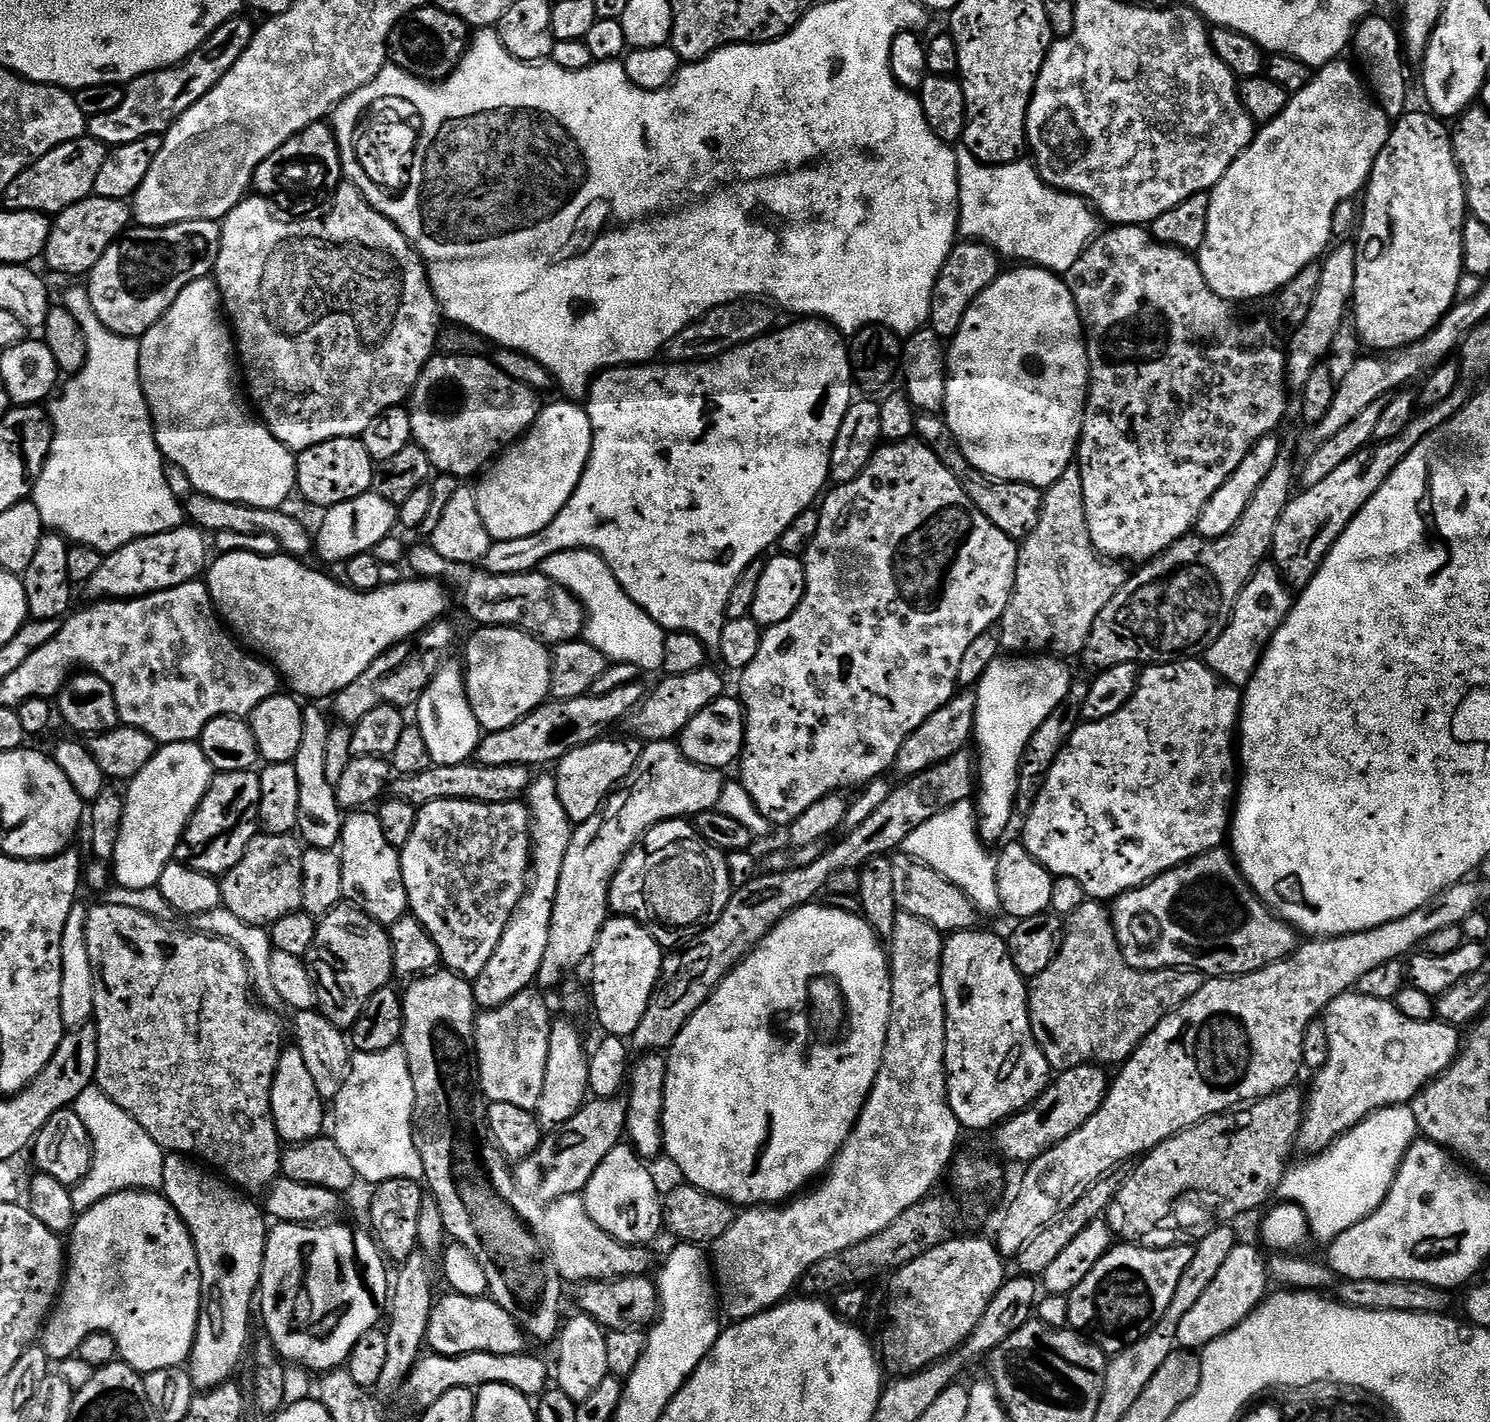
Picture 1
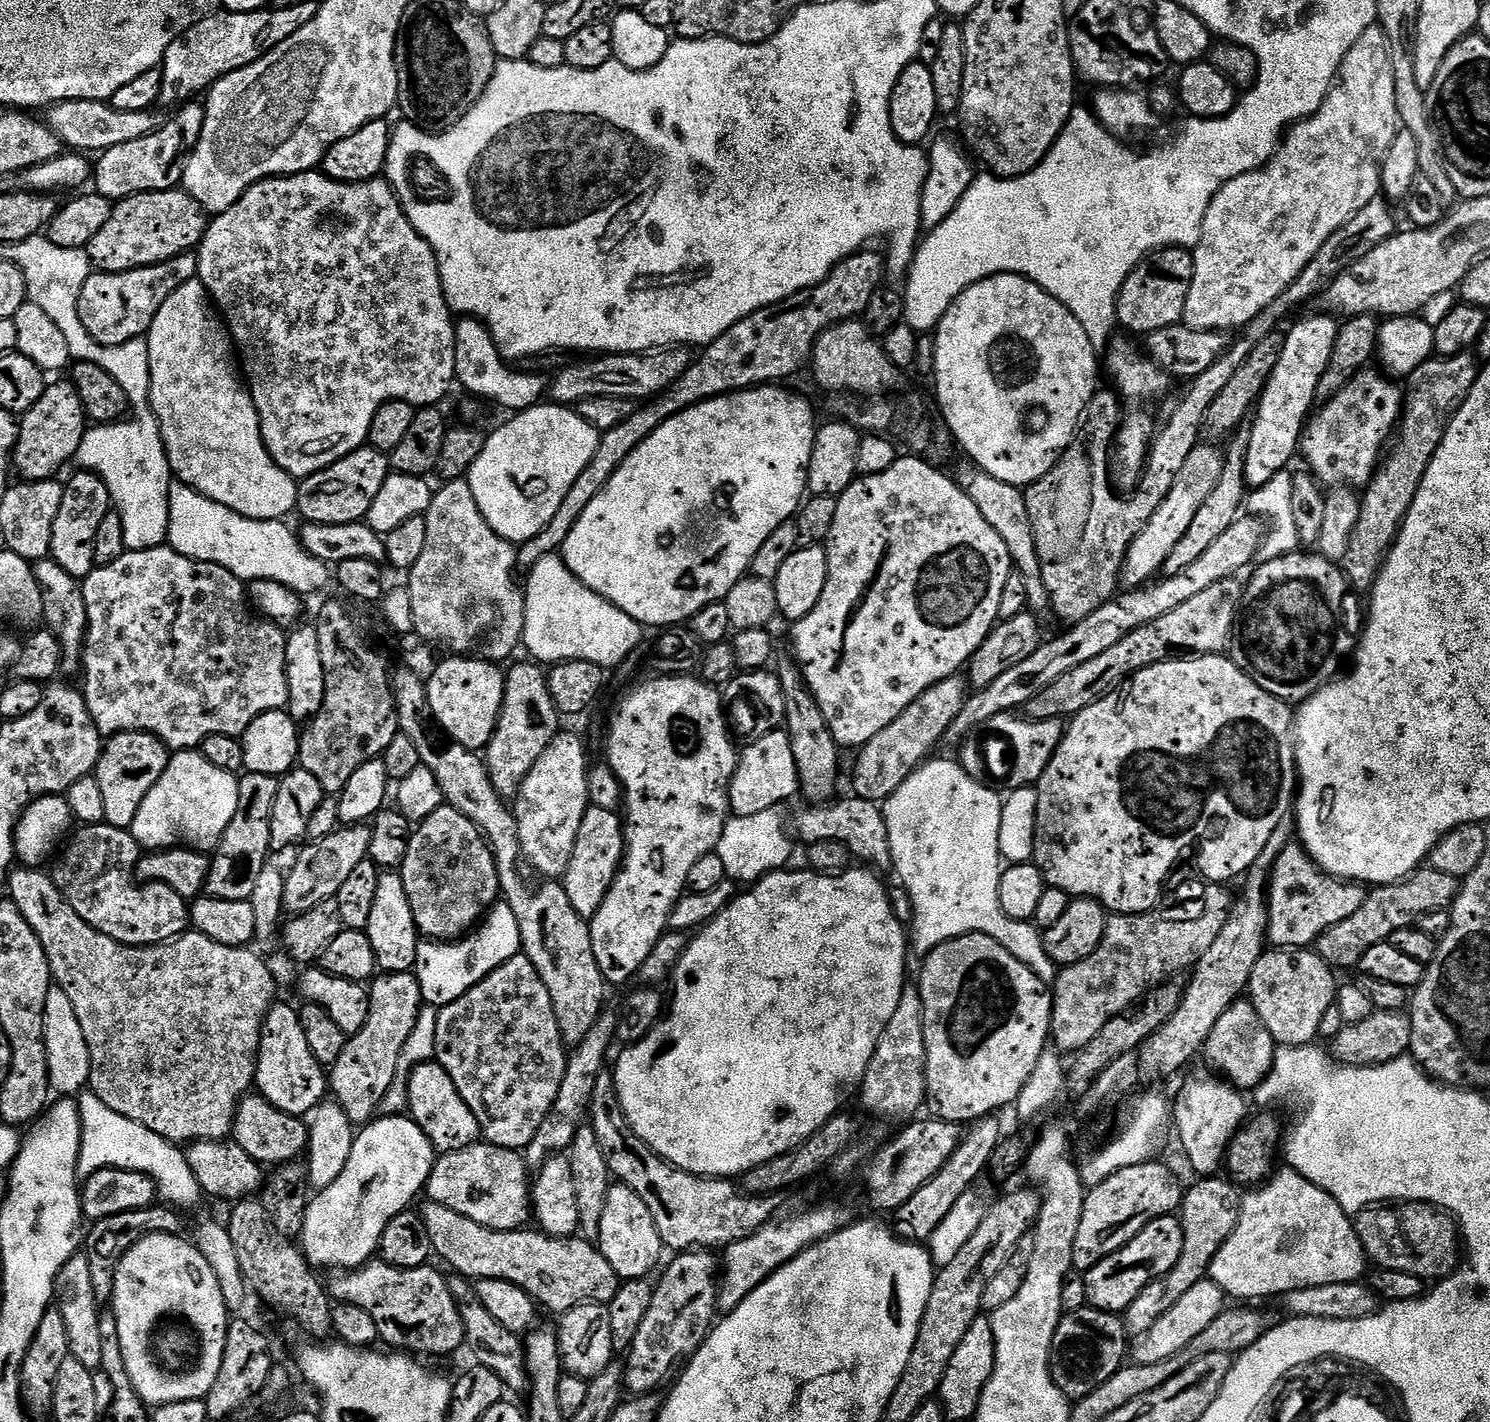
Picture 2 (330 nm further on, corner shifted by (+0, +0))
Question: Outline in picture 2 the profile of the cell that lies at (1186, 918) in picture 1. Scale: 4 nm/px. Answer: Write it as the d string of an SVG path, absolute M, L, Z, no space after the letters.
M1293 842L1287 844L1278 854L1274 866L1268 877L1268 935L1267 943L1273 949L1307 949L1315 945L1316 939L1330 926L1338 926L1342 918L1351 918L1353 914L1366 902L1369 889L1365 885L1357 884L1354 880L1342 881L1337 876L1330 876L1322 871L1308 856L1303 844Z

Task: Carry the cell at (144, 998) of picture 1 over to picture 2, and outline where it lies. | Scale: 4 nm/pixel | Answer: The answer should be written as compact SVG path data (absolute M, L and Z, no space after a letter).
M16 866L8 873L7 895L14 906L22 910L22 918L30 922L30 930L38 934L38 942L42 942L42 950L46 950L48 965L52 971L55 987L60 988L70 998L74 1006L74 1014L78 1014L78 1023L82 1025L82 1034L86 1037L86 1046L90 1050L90 1078L88 1084L93 1094L98 1097L114 1114L122 1114L122 1118L130 1118L146 1130L184 1146L193 1140L227 1140L232 1135L232 1122L236 1116L236 1107L244 1099L246 1093L256 1083L256 1055L260 1049L260 1031L264 1019L271 1010L276 996L276 980L264 960L251 947L235 948L222 946L222 942L214 942L201 932L189 930L166 944L151 944L145 948L135 948L129 944L114 942L106 934L94 930L64 900L64 895L54 886L51 875L44 870L33 870L27 866Z

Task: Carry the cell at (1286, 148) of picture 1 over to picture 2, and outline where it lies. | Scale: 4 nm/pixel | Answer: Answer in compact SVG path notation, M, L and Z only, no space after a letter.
M1373 26L1363 29L1358 42L1354 42L1354 46L1350 46L1347 50L1346 58L1340 67L1340 74L1328 91L1328 96L1322 102L1320 109L1314 115L1307 116L1300 123L1291 125L1287 129L1286 135L1281 139L1280 147L1269 158L1267 164L1226 182L1222 186L1222 190L1218 190L1218 194L1214 194L1214 198L1206 210L1206 218L1202 222L1200 241L1196 243L1194 249L1194 282L1190 282L1190 298L1186 298L1186 310L1182 321L1186 327L1222 333L1227 333L1228 328L1243 329L1244 325L1249 324L1258 313L1266 310L1266 306L1270 306L1270 302L1274 302L1274 298L1278 298L1278 294L1282 294L1286 290L1286 286L1290 286L1290 282L1294 282L1294 278L1298 278L1298 274L1302 274L1302 270L1306 270L1306 266L1314 258L1314 254L1318 254L1318 250L1322 250L1322 242L1326 242L1326 238L1330 238L1330 234L1334 234L1334 230L1338 230L1343 224L1350 222L1350 218L1354 218L1354 214L1358 214L1358 210L1362 210L1362 206L1366 206L1366 202L1375 200L1381 195L1382 161L1401 127L1398 106L1394 102L1394 66L1390 62L1390 42L1379 26Z

